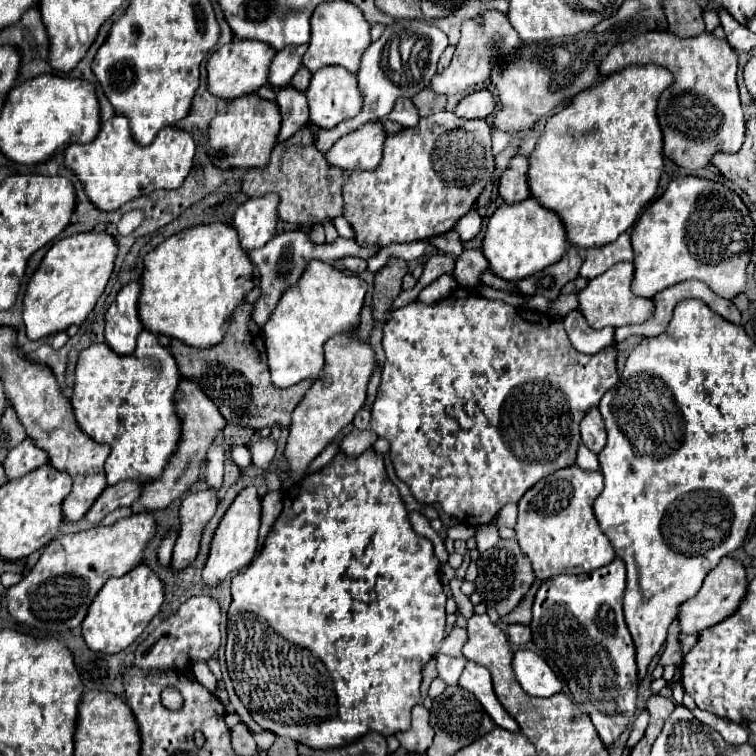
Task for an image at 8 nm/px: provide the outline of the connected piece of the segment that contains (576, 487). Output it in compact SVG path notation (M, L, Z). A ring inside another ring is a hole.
M572 465L540 479L518 501L516 539L524 555L532 561L538 579L544 581L562 573L590 573L614 561L614 549L592 511L592 503L602 489L604 477L600 471L584 471L578 465Z

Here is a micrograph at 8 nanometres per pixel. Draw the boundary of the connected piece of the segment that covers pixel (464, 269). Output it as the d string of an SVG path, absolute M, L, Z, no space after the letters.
M472 249L472 251L464 251L458 259L456 259L456 281L460 287L466 289L474 289L480 283L482 273L490 271L490 263L484 257L484 253L480 249Z

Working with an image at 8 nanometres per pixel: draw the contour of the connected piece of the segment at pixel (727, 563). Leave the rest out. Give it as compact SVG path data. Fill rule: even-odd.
M724 557L718 563L718 567L714 567L706 575L704 585L698 591L698 595L680 605L680 609L678 609L680 633L684 633L684 635L698 635L700 631L704 631L704 629L720 623L728 615L732 615L738 609L738 603L742 601L742 597L746 593L746 585L748 585L748 581L746 581L746 569L738 561L734 561L732 557Z

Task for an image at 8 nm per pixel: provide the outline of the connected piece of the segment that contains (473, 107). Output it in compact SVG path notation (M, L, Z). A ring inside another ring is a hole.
M488 89L464 97L456 105L456 115L462 119L488 119L496 111L496 101Z

